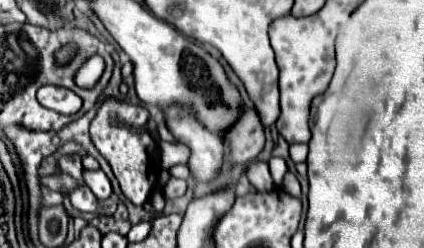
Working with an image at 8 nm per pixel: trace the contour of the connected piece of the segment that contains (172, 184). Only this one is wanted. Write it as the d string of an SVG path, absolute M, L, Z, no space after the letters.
M171 178L163 190L165 198L173 198L173 196L183 196L187 190L187 180L179 180L179 178Z

